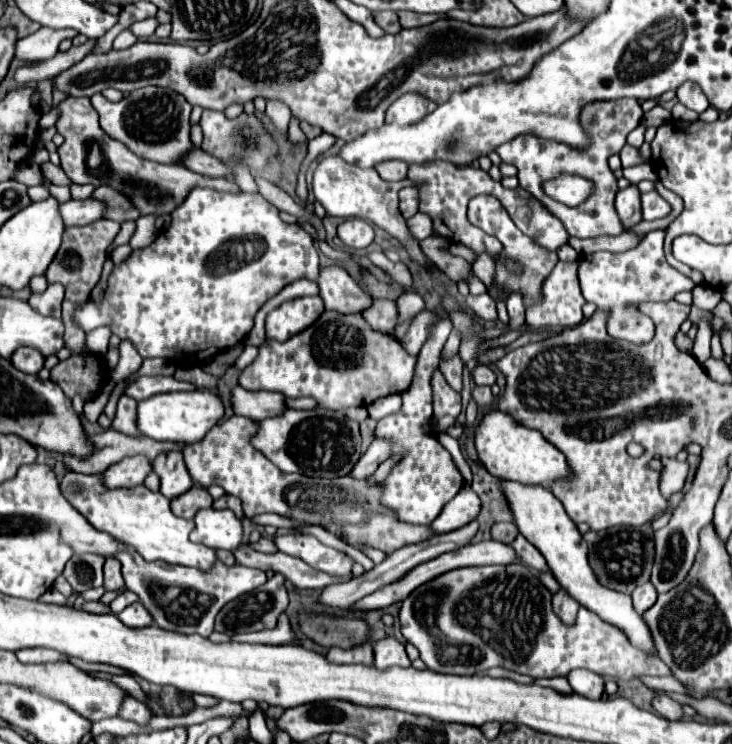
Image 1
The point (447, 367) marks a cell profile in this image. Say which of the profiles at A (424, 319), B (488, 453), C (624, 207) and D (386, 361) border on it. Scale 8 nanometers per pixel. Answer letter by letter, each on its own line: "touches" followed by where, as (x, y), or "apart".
A: apart
B: apart
C: apart
D: apart

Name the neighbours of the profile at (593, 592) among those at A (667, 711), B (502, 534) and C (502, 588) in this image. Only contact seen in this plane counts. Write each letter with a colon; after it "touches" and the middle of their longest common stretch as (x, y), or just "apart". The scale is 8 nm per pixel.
A: apart
B: touches (516, 526)
C: touches (617, 627)

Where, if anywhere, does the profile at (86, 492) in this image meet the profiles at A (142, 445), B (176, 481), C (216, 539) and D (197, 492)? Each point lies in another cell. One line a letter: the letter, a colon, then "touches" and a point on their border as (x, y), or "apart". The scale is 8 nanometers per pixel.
A: touches (85, 473)
B: touches (164, 495)
C: touches (198, 542)
D: touches (178, 515)

